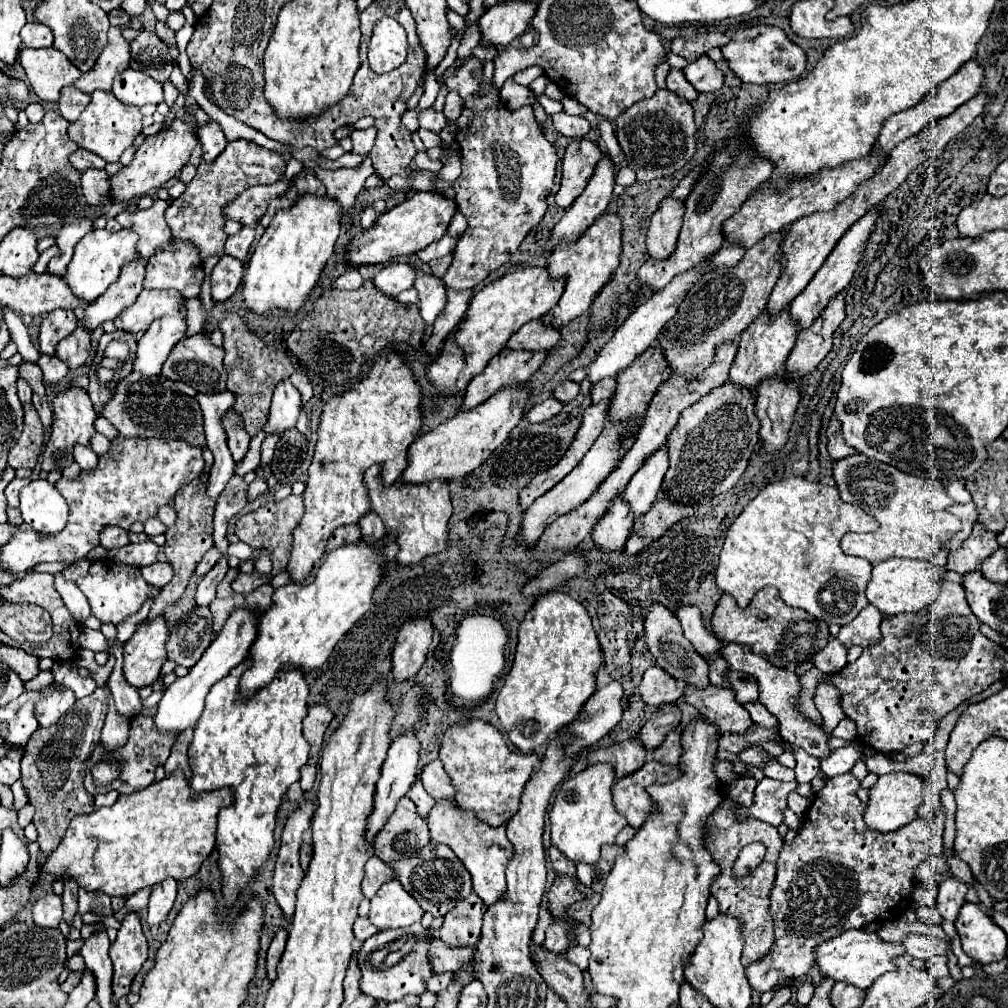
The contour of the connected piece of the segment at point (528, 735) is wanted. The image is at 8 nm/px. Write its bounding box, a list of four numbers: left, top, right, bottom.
[496,590,602,754]

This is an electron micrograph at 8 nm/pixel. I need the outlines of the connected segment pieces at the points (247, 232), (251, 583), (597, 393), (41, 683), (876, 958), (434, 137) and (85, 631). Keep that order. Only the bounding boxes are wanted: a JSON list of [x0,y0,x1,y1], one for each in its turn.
[[226,226,255,260],[232,574,270,594],[592,378,616,404],[24,670,53,691],[814,930,904,988],[418,128,441,149],[78,628,108,652]]

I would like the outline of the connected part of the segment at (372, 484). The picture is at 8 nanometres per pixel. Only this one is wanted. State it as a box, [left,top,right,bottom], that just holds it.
[364,468,452,564]

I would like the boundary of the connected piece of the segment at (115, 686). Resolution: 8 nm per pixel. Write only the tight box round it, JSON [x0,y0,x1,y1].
[108,660,142,716]

